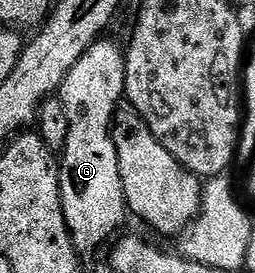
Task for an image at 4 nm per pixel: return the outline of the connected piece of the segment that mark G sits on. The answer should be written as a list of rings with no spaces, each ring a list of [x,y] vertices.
[[[107,39],[94,41],[86,54],[74,62],[70,74],[66,74],[60,83],[58,93],[70,122],[66,146],[59,157],[62,210],[68,229],[72,231],[74,246],[81,254],[92,252],[104,243],[107,245],[121,231],[119,228],[124,219],[130,216],[126,190],[122,186],[122,170],[118,170],[118,150],[112,137],[117,107],[125,99],[126,52],[121,45],[119,48],[114,41]]]

